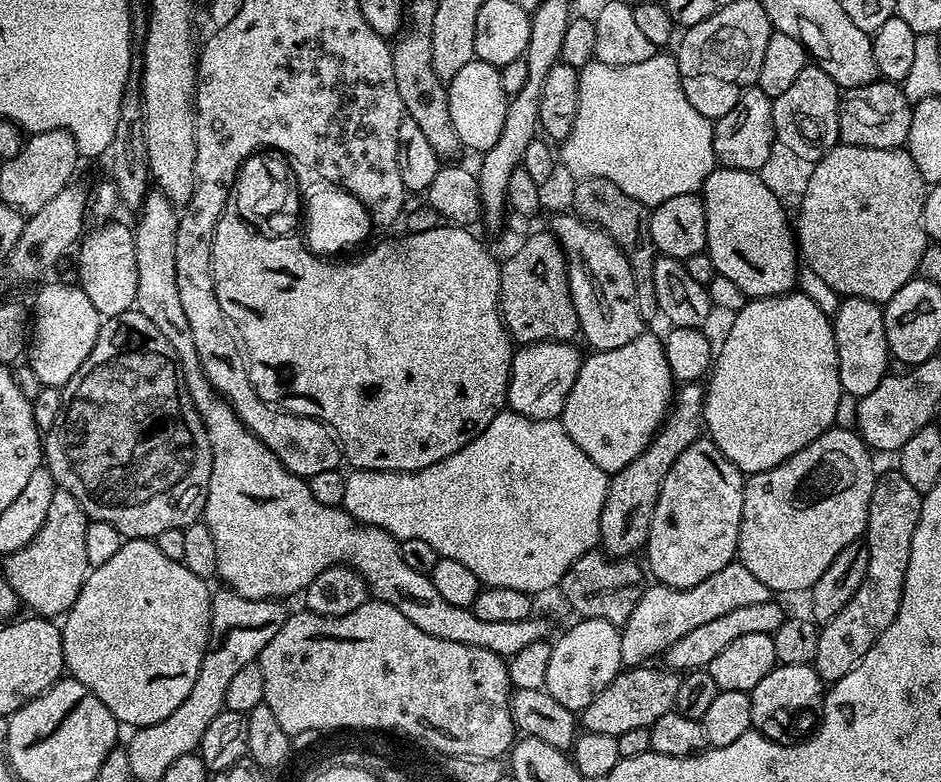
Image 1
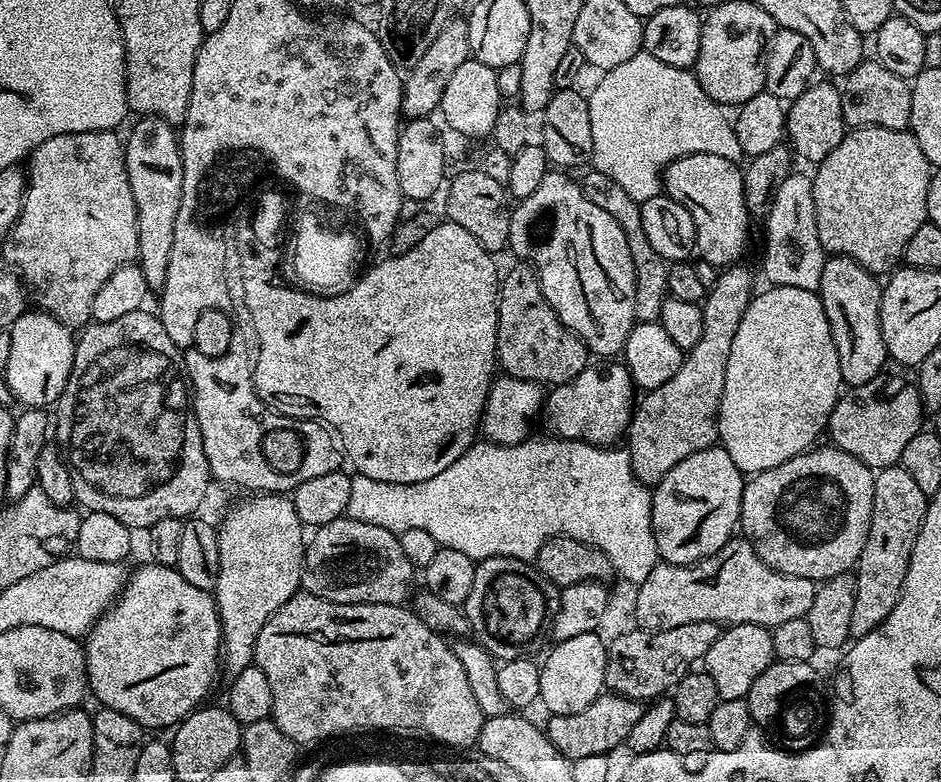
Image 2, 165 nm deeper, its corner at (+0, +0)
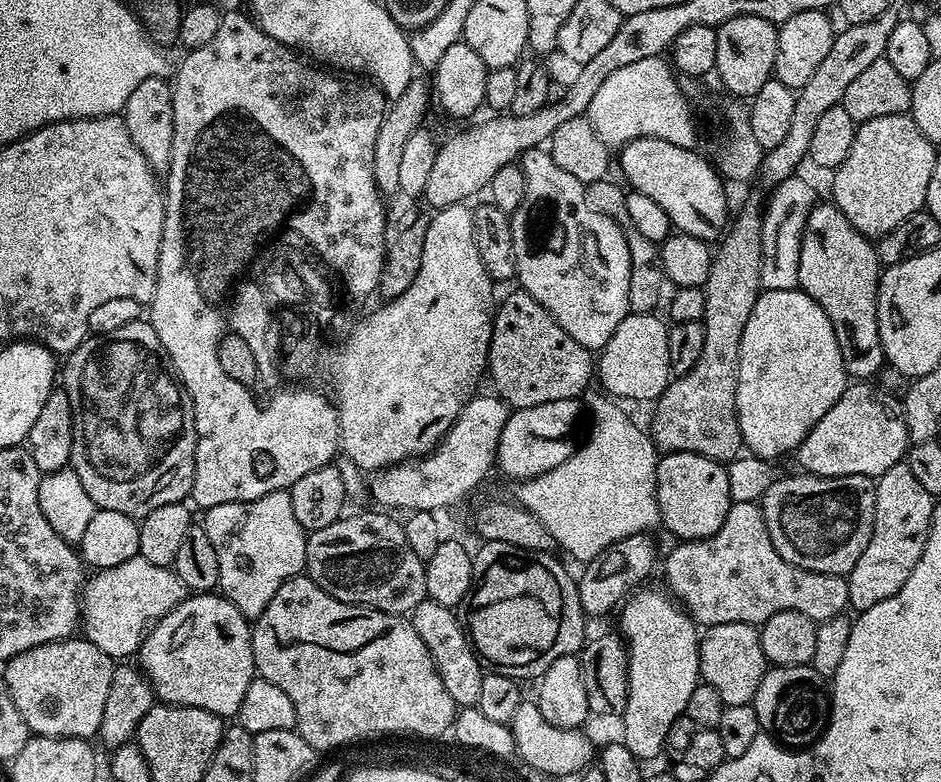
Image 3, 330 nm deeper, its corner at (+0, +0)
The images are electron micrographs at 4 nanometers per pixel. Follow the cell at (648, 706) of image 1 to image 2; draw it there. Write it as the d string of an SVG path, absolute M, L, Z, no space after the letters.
M605 691L594 702L590 702L586 710L578 710L578 714L549 715L546 731L550 742L567 760L586 758L589 754L608 756L619 744L623 745L627 741L630 730L634 730L644 709L645 705L641 701Z

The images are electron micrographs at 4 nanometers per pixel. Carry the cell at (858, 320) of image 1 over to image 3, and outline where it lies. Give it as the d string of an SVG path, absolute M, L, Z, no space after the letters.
M831 202L817 203L809 210L804 226L804 236L801 238L801 254L798 258L799 287L822 310L826 310L826 318L834 326L834 334L838 338L838 346L842 350L844 370L856 382L865 382L877 375L885 367L886 361L882 350L882 338L878 334L878 306L876 295L880 285L882 265L876 257L876 245L854 226L836 209Z

